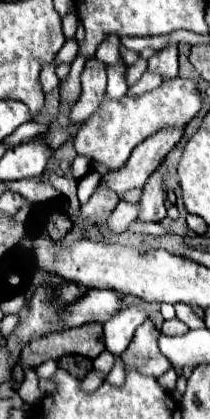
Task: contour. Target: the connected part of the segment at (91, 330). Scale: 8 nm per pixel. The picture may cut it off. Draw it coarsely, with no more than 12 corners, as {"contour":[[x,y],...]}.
{"contour":[[91,323],[31,341],[19,363],[37,367],[69,353],[95,359],[103,327]]}

